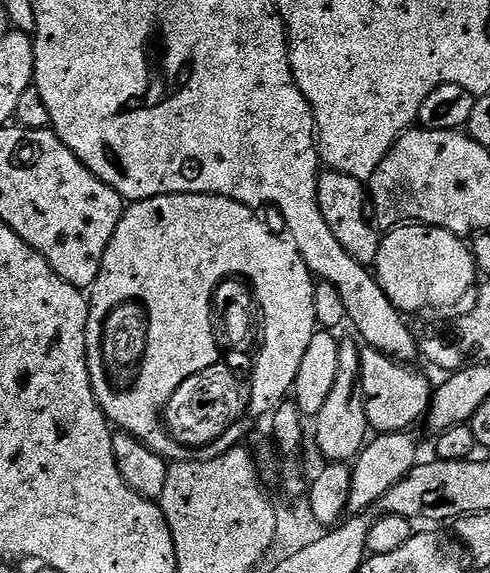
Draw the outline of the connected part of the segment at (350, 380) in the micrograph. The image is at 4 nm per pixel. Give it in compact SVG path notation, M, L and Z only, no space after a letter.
M342 339L339 343L339 371L335 373L335 386L327 397L323 410L315 418L317 424L317 448L329 462L356 460L367 443L371 429L367 422L365 399L361 389L361 353L356 343Z

